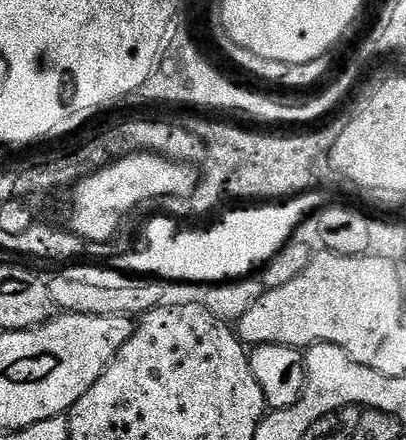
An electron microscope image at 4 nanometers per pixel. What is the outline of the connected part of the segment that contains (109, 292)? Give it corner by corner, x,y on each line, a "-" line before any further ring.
75,263
63,267
54,277
49,277
50,296
55,305
63,313
79,312
80,314
120,314
131,318
141,318
154,308
164,306
192,306
198,300
204,300
204,286
197,284
180,284
176,280
151,279
149,282
135,281
129,275
123,274
113,267
93,268
90,264

